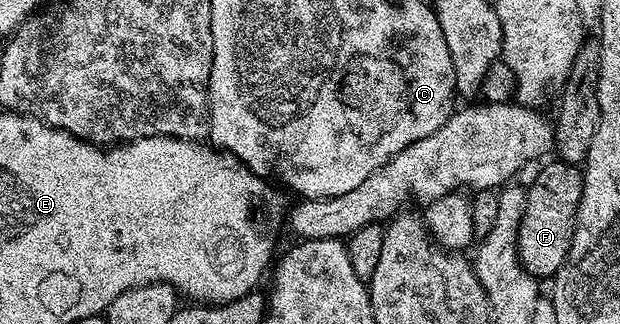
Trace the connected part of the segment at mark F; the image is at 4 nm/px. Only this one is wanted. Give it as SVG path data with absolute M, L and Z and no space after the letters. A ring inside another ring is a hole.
M548 162L541 164L543 167L539 169L534 184L529 184L526 187L526 208L518 234L518 256L520 261L524 265L524 269L539 281L549 280L564 265L564 261L568 257L568 249L572 245L574 227L578 223L578 206L582 200L583 168L573 163Z

